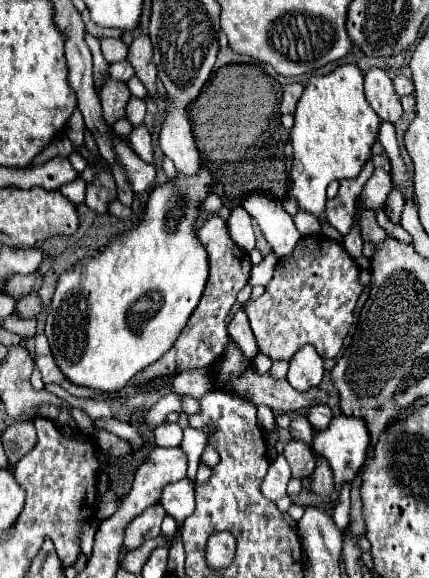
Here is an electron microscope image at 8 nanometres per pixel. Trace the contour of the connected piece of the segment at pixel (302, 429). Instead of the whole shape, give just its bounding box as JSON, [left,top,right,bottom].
[288,415,316,447]

